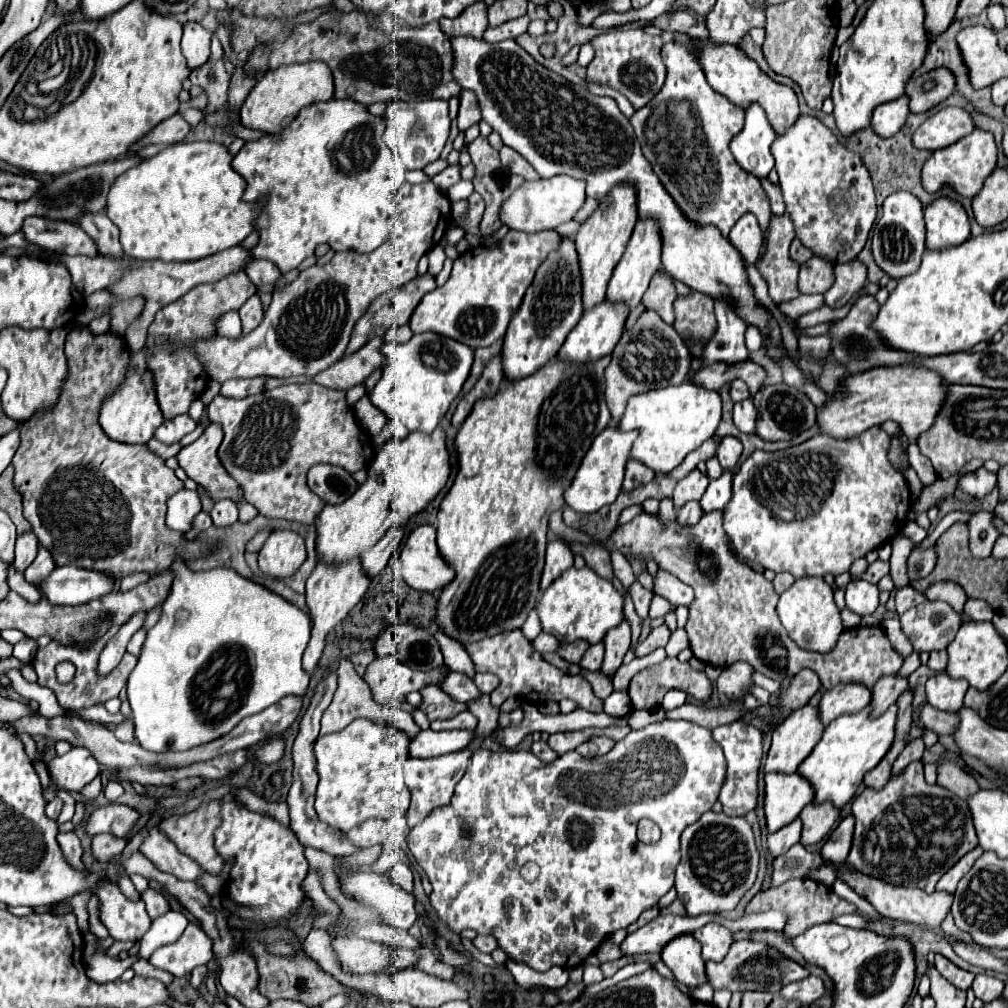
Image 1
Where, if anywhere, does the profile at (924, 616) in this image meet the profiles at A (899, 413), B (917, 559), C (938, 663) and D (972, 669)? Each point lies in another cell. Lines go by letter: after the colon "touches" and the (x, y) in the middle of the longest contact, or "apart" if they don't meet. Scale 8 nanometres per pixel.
A: apart
B: apart
C: touches (937, 649)
D: touches (956, 633)

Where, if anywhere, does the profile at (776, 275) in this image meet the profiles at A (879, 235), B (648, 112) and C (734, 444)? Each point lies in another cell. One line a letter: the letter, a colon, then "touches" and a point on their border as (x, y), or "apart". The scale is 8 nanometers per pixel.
A: apart
B: touches (767, 225)
C: apart

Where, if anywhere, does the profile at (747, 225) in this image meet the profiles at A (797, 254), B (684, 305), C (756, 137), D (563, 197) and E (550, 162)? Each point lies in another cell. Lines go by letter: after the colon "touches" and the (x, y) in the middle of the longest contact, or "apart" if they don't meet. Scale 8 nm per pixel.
A: apart
B: apart
C: apart
D: apart
E: touches (736, 249)

